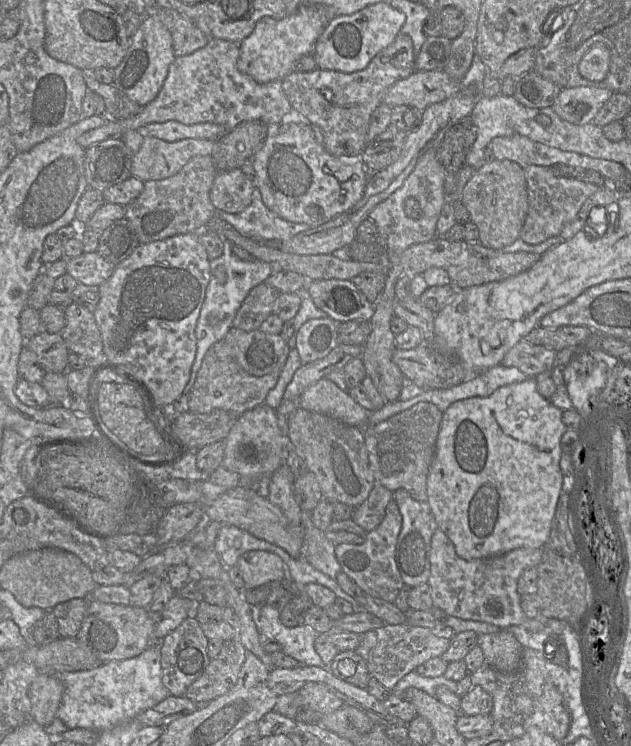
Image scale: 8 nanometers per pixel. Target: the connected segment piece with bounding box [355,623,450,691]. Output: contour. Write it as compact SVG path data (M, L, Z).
M408 623L384 625L361 634L358 653L366 662L371 676L391 691L397 682L427 660L441 657L449 648L450 639L434 635L429 628L412 626Z

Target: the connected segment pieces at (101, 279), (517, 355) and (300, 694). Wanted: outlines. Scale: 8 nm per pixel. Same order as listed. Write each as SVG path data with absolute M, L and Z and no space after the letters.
M94 251L67 258L66 268L66 273L79 283L100 286L112 275L115 266Z
M525 339L514 345L504 356L501 365L515 367L529 378L552 370L557 351L542 345L535 345Z
M310 683L294 693L279 695L274 711L296 720L315 722L317 715L332 713L343 705L329 686Z

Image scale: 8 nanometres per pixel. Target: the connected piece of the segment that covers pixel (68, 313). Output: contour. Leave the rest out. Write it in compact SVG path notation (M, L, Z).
M73 302L64 309L65 327L60 333L69 352L82 356L86 367L107 361L103 341L93 312Z

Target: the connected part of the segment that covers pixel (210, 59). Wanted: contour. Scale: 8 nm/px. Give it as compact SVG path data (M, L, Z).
M210 38L203 48L175 58L157 97L145 105L140 113L124 119L113 118L106 125L80 135L77 143L87 149L98 142L120 138L127 131L137 130L150 123L167 121L177 121L185 125L209 122L232 130L246 121L259 120L270 127L276 127L290 118L293 108L285 95L283 81L278 79L263 84L256 82L240 71L239 58L239 43Z

